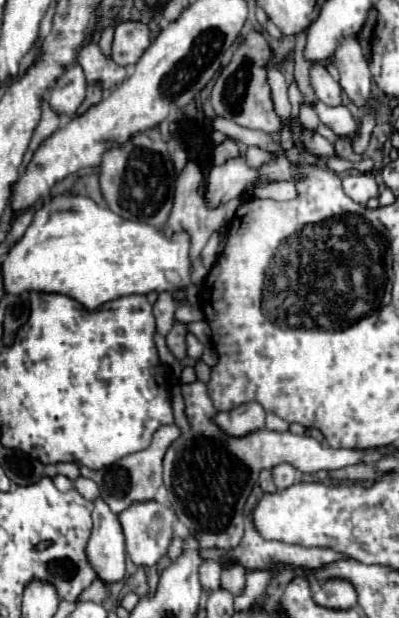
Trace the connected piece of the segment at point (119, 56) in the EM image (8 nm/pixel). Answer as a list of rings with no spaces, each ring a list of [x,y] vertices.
[[[125,21],[115,27],[111,57],[123,67],[133,67],[151,43],[151,31],[145,23]]]

